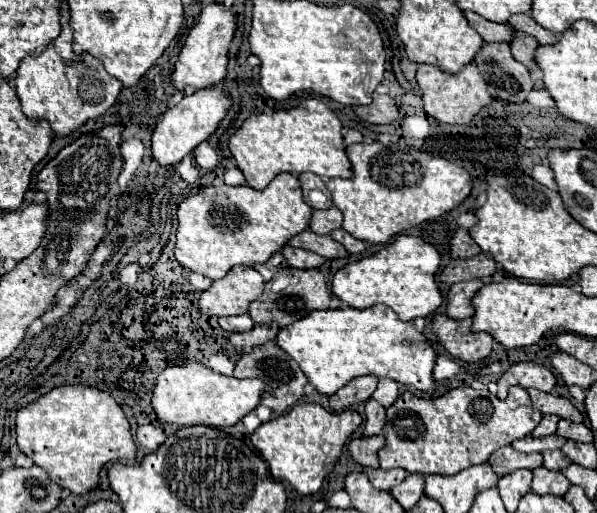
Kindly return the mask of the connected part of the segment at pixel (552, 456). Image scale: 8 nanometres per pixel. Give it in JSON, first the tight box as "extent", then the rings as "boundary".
{"extent":[542,450,572,470],"boundary":[[[548,450],[548,452],[542,452],[542,456],[544,456],[544,466],[548,470],[562,470],[568,464],[572,464],[572,460],[566,458],[562,450]]]}

